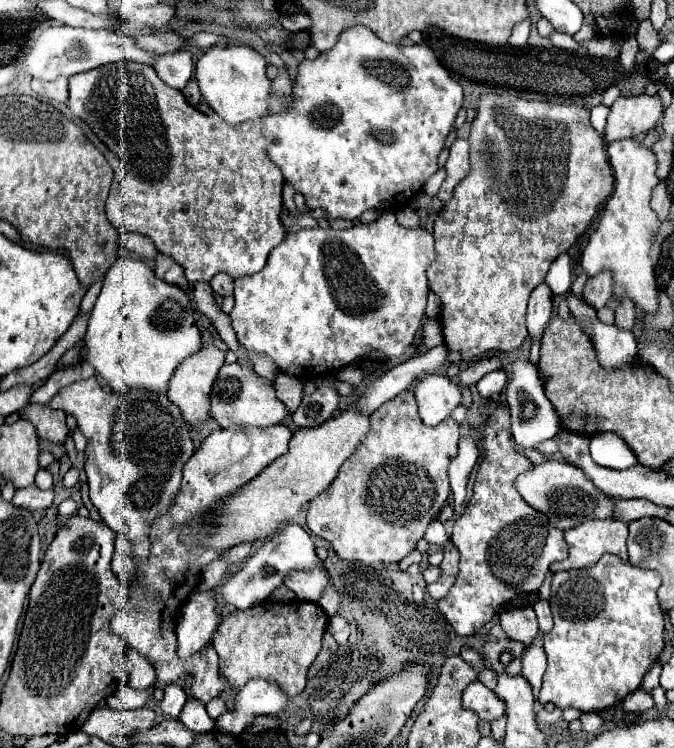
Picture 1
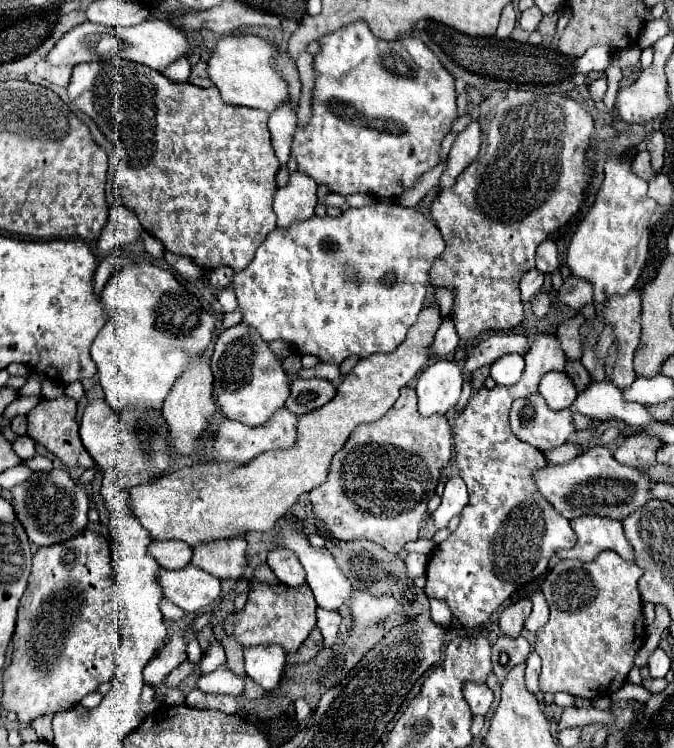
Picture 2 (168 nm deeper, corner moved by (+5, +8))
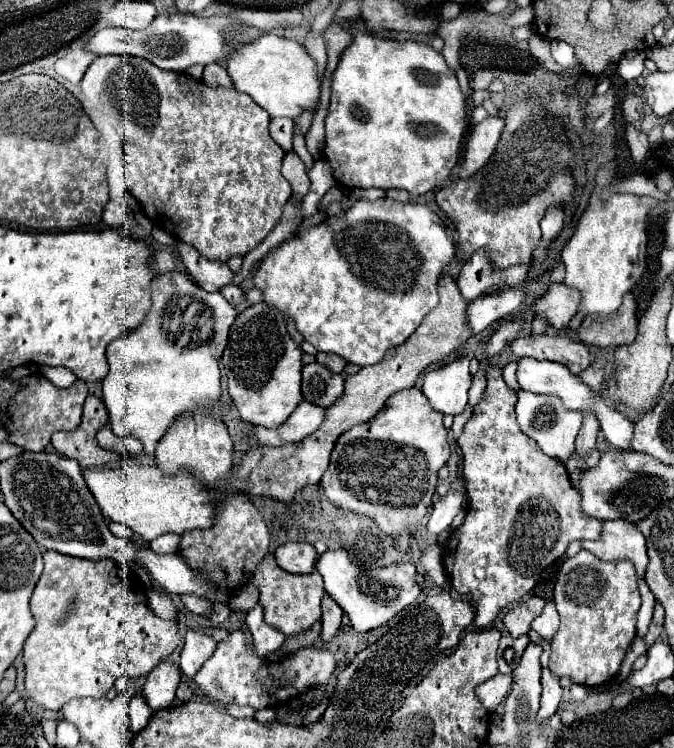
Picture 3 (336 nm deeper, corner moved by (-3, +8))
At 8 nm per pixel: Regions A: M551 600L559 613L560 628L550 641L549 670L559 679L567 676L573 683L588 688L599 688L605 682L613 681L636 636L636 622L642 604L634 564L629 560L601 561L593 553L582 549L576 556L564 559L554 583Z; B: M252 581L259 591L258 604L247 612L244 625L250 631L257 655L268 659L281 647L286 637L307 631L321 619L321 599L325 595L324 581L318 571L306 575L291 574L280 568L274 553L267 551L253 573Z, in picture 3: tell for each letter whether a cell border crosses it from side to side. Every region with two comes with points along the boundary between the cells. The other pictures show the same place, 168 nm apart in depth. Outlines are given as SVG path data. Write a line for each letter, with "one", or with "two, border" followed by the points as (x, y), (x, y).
A: one
B: two, border (258, 603), (263, 610), (263, 618), (286, 636)

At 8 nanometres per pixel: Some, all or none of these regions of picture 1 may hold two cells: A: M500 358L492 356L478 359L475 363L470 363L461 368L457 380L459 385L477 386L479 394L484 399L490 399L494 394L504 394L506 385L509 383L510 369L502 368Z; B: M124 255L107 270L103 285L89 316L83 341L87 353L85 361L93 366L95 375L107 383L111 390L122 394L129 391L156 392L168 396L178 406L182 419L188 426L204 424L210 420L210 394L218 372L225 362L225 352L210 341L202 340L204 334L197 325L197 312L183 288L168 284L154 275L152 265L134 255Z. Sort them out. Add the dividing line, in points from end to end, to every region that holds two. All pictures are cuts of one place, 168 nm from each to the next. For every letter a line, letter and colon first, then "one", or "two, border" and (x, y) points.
A: two, border (501, 368), (486, 373), (474, 384)
B: two, border (204, 341), (200, 349), (187, 356), (178, 365), (169, 379), (165, 393)

